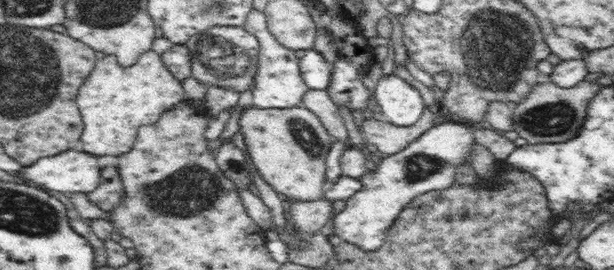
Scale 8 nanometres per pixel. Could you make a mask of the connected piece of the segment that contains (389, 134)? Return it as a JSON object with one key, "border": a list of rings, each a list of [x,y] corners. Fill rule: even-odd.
{"border":[[[426,109],[420,121],[412,127],[396,127],[385,122],[380,116],[362,123],[362,136],[365,142],[375,145],[383,154],[395,155],[410,143],[418,140],[428,129],[440,122],[439,115],[432,109]]]}

